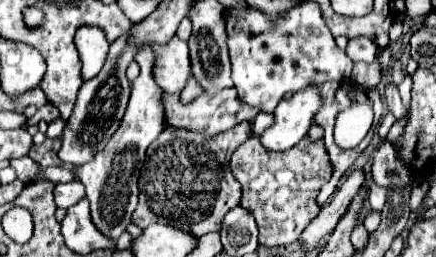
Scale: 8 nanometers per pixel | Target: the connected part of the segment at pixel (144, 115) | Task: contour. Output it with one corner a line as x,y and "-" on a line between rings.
144,46
140,48
136,62
140,64
140,76
132,82
132,96
126,114
120,122
120,128
114,132
106,148
94,156
94,160
76,168
78,180
86,186
88,192
92,220
96,228
110,238
118,238
130,224
130,216
138,206
138,178
140,178
140,168
144,164
146,148
166,128
164,98
162,98
164,92
154,82
156,54
152,52
152,48

